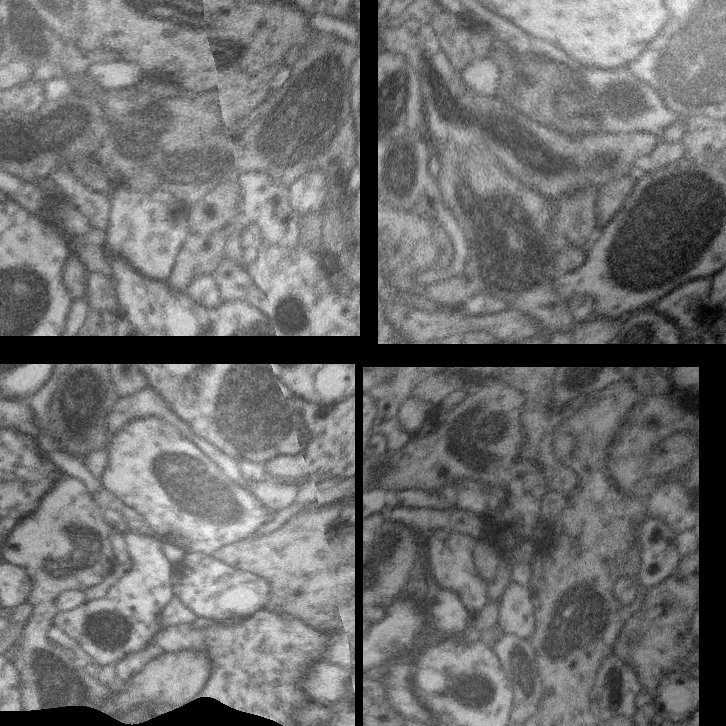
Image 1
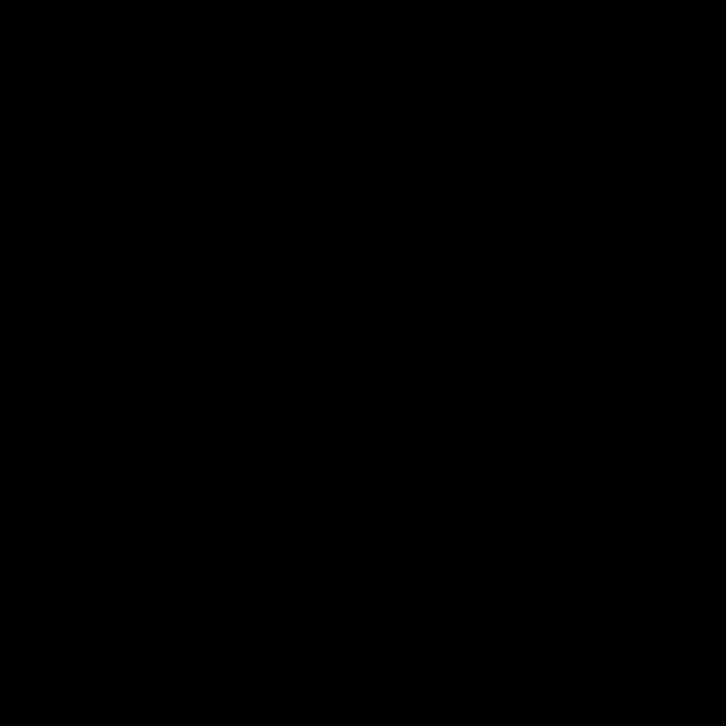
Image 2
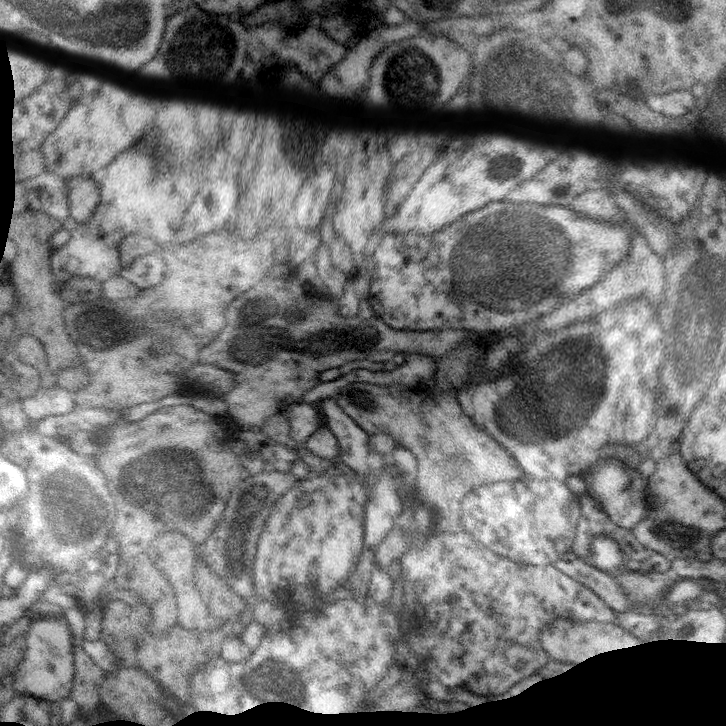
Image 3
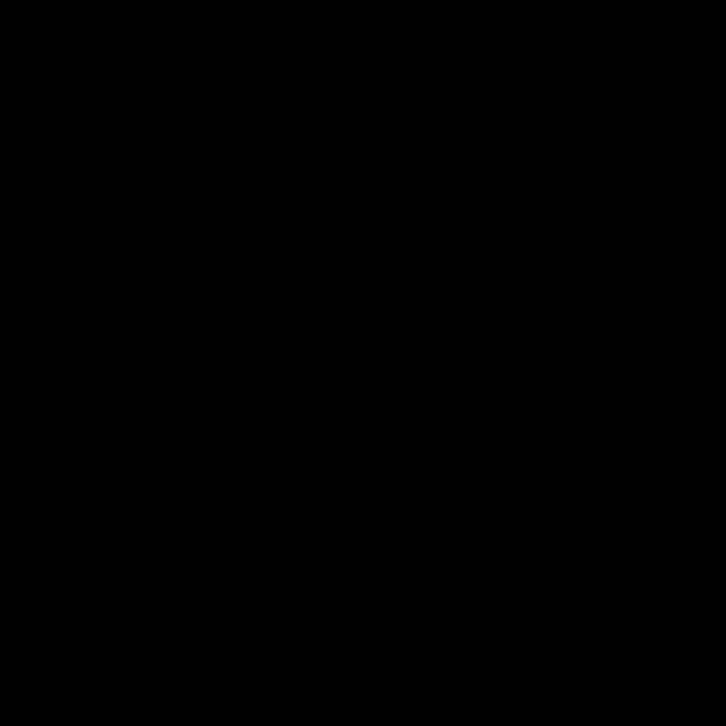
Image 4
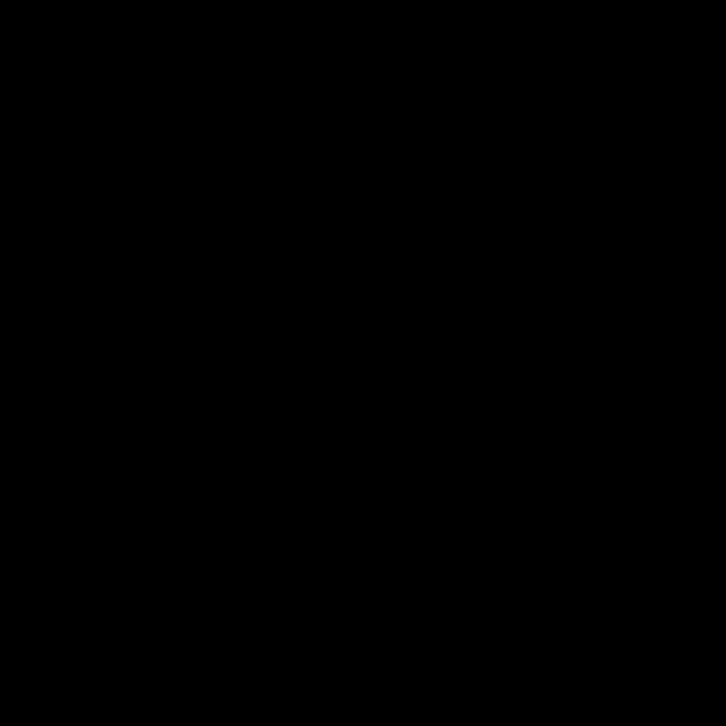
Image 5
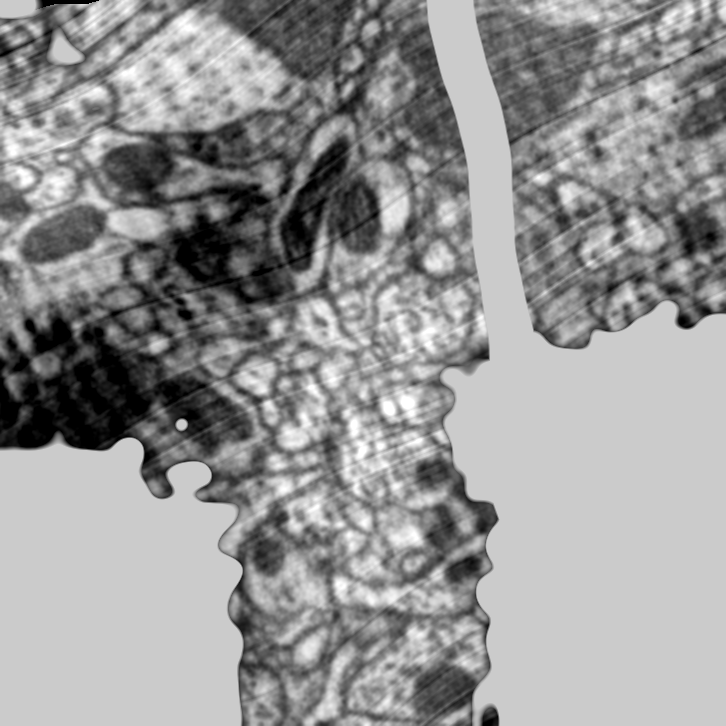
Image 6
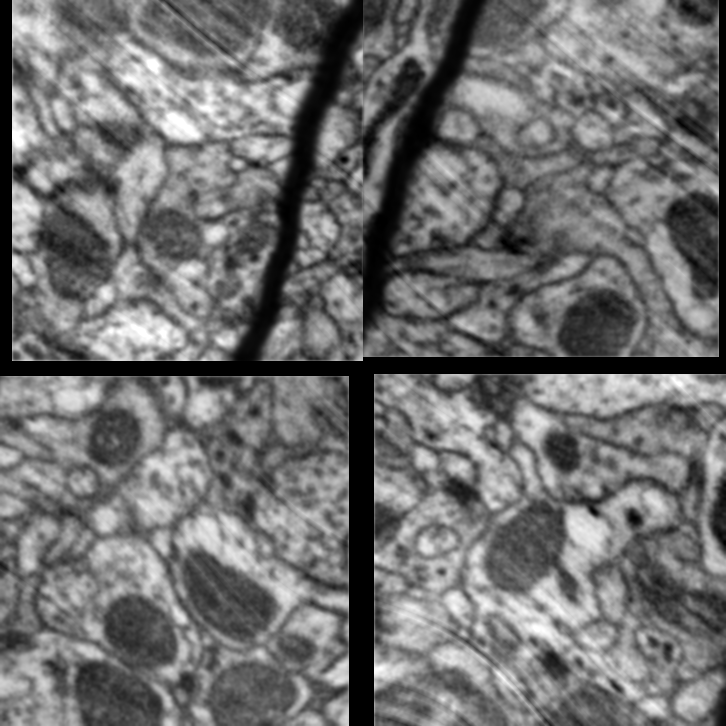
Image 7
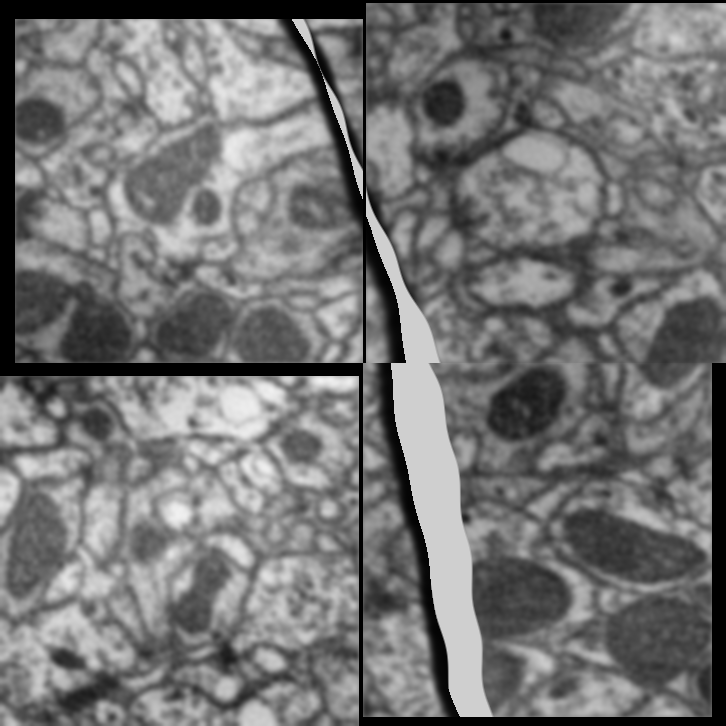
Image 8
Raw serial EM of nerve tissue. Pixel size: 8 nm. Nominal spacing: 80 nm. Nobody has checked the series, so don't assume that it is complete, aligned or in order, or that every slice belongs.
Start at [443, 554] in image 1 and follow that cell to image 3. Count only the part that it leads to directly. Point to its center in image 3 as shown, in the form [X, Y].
[305, 416]

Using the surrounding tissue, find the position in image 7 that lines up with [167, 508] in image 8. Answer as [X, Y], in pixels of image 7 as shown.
[203, 205]

